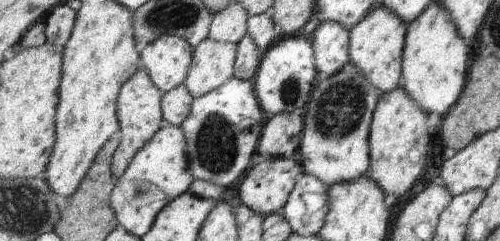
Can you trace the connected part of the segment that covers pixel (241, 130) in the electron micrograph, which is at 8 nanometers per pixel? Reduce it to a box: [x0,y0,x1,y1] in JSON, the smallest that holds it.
[181,77,268,202]

